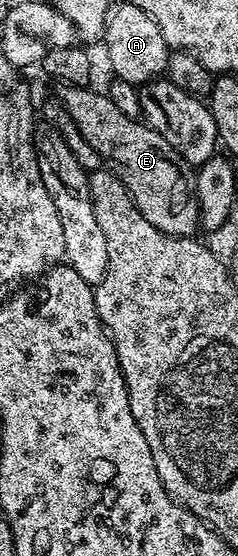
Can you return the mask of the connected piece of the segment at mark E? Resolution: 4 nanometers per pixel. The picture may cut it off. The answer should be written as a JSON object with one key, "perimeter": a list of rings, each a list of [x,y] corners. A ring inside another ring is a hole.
{"perimeter":[[[68,85],[60,90],[64,114],[75,123],[75,129],[83,133],[87,145],[99,153],[102,164],[124,185],[139,213],[163,233],[178,237],[196,236],[200,209],[194,195],[194,180],[190,172],[181,171],[182,164],[173,146],[151,130],[148,123],[121,113],[108,94]]]}

